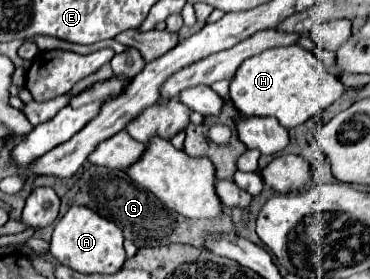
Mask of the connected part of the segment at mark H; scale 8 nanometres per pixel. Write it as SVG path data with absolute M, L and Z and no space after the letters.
M300 45L272 47L244 61L230 81L230 99L240 113L248 117L276 117L286 129L304 123L316 113L324 111L344 95L340 79L326 73L324 65Z

